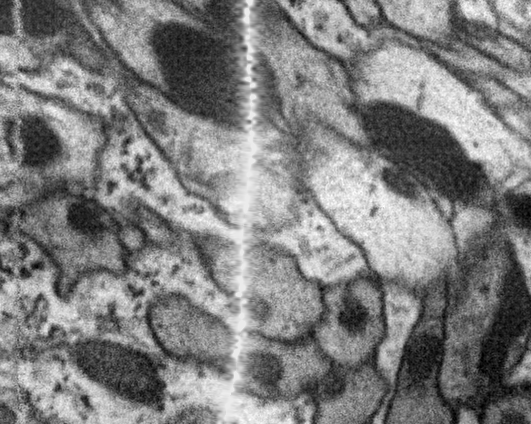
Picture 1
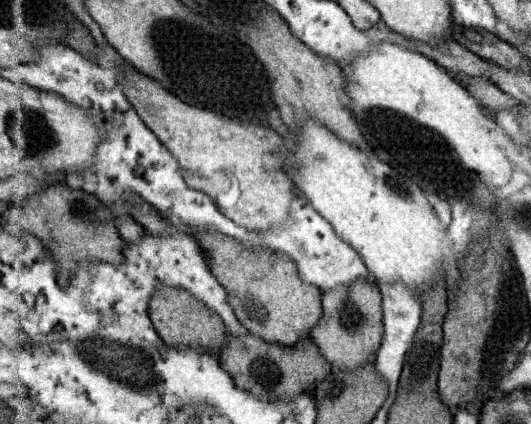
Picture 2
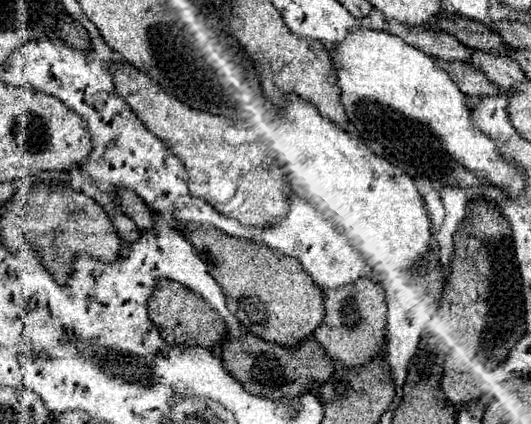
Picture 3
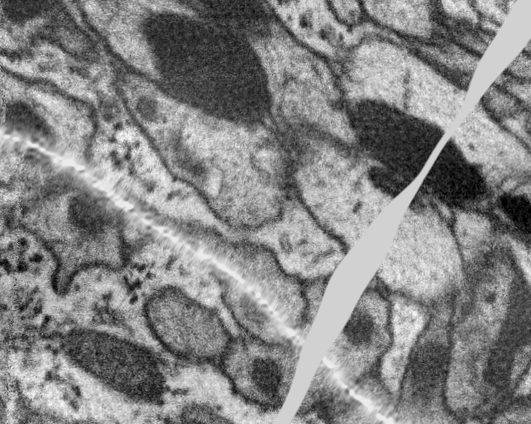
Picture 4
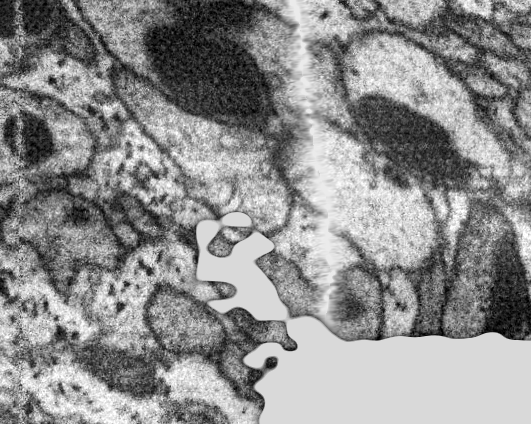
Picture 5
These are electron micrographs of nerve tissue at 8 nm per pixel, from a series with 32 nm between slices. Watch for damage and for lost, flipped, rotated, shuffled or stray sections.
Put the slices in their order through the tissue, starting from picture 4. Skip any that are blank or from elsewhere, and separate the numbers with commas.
4, 1, 2, 5, 3

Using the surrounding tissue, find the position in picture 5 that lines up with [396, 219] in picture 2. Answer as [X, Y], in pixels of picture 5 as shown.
[395, 211]

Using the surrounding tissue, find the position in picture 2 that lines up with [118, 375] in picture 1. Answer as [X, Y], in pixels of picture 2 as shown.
[119, 369]

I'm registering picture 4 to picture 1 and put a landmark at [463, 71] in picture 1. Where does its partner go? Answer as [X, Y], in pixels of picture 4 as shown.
[446, 68]

